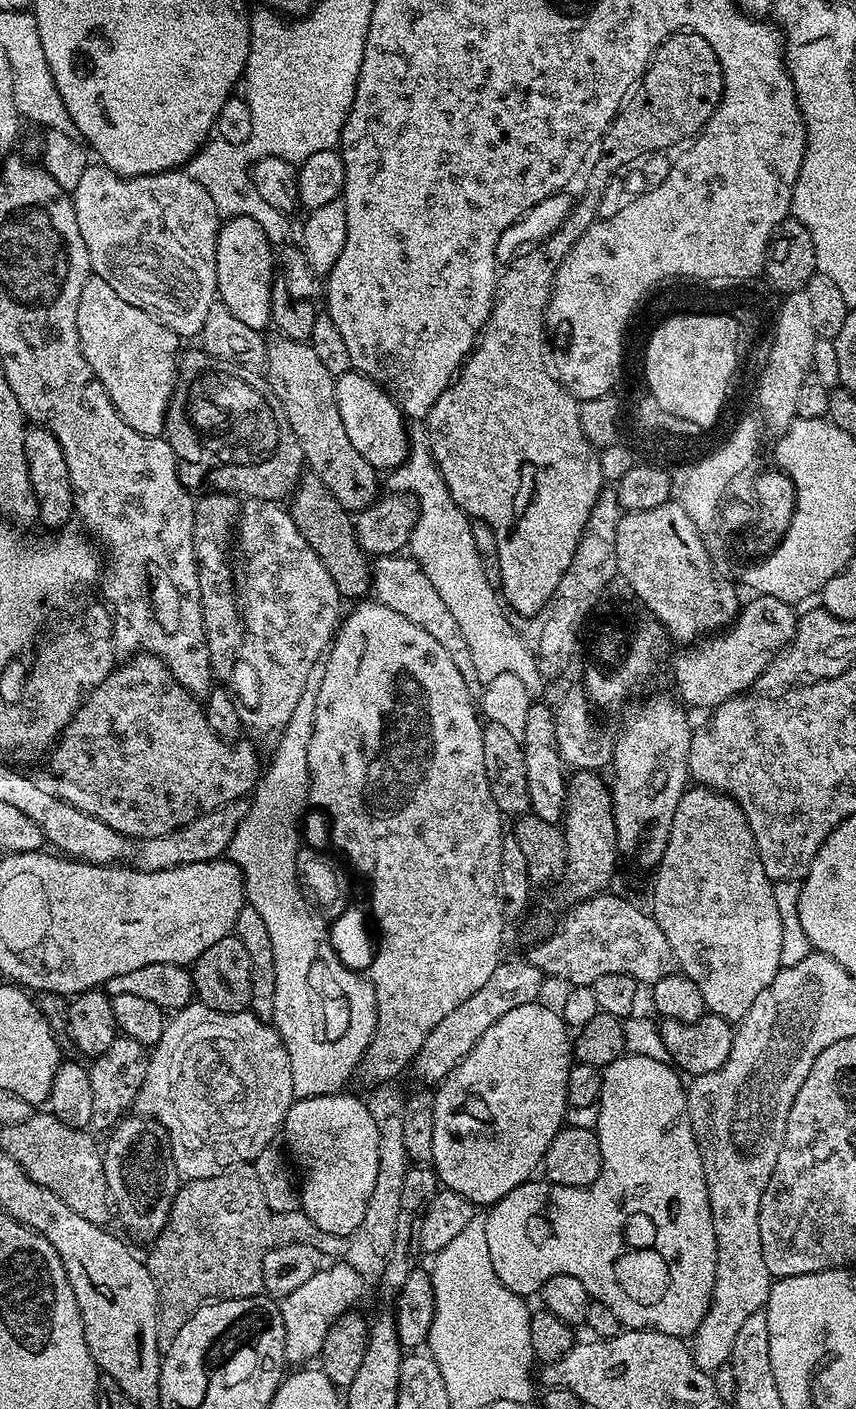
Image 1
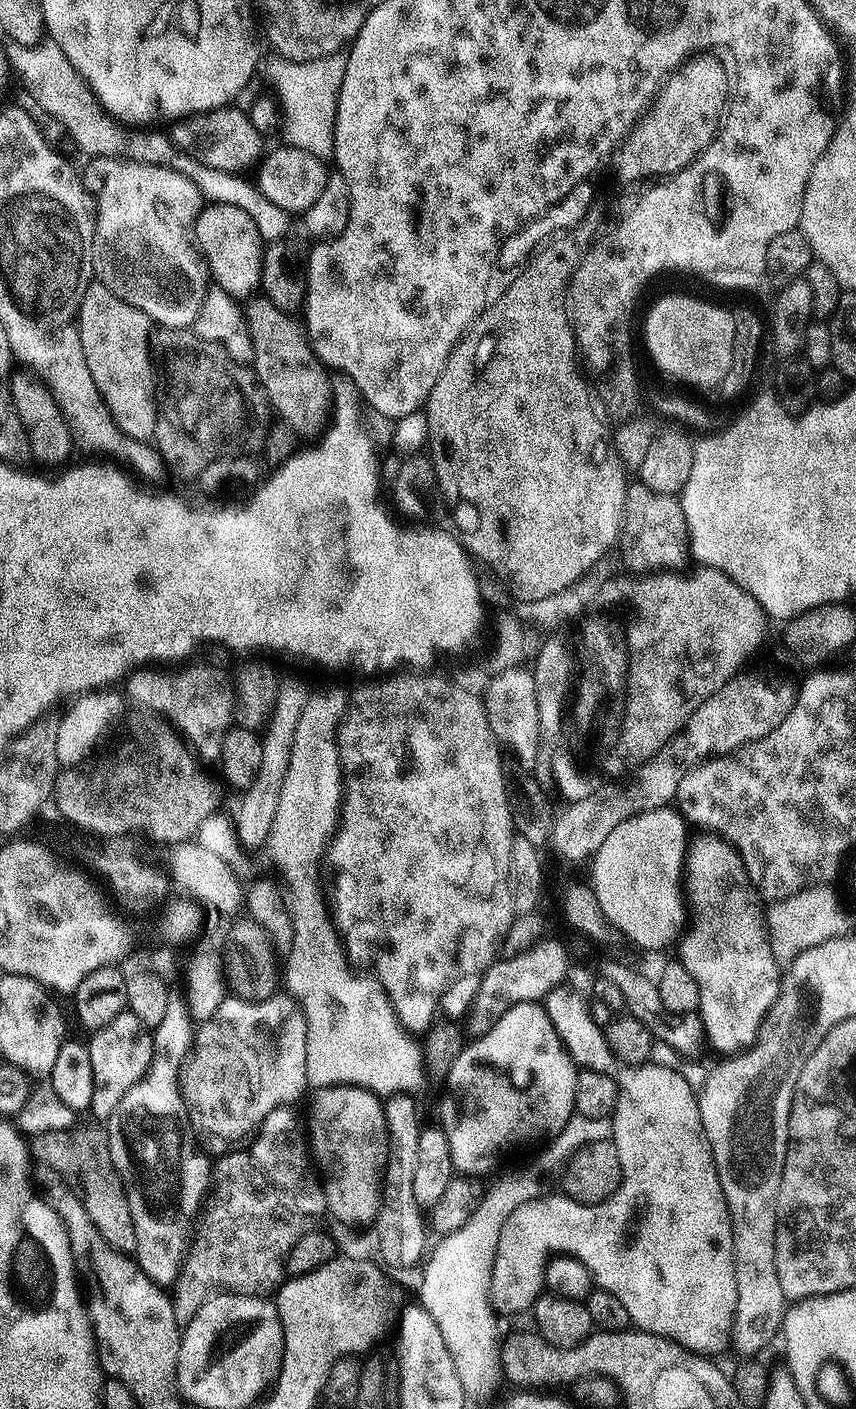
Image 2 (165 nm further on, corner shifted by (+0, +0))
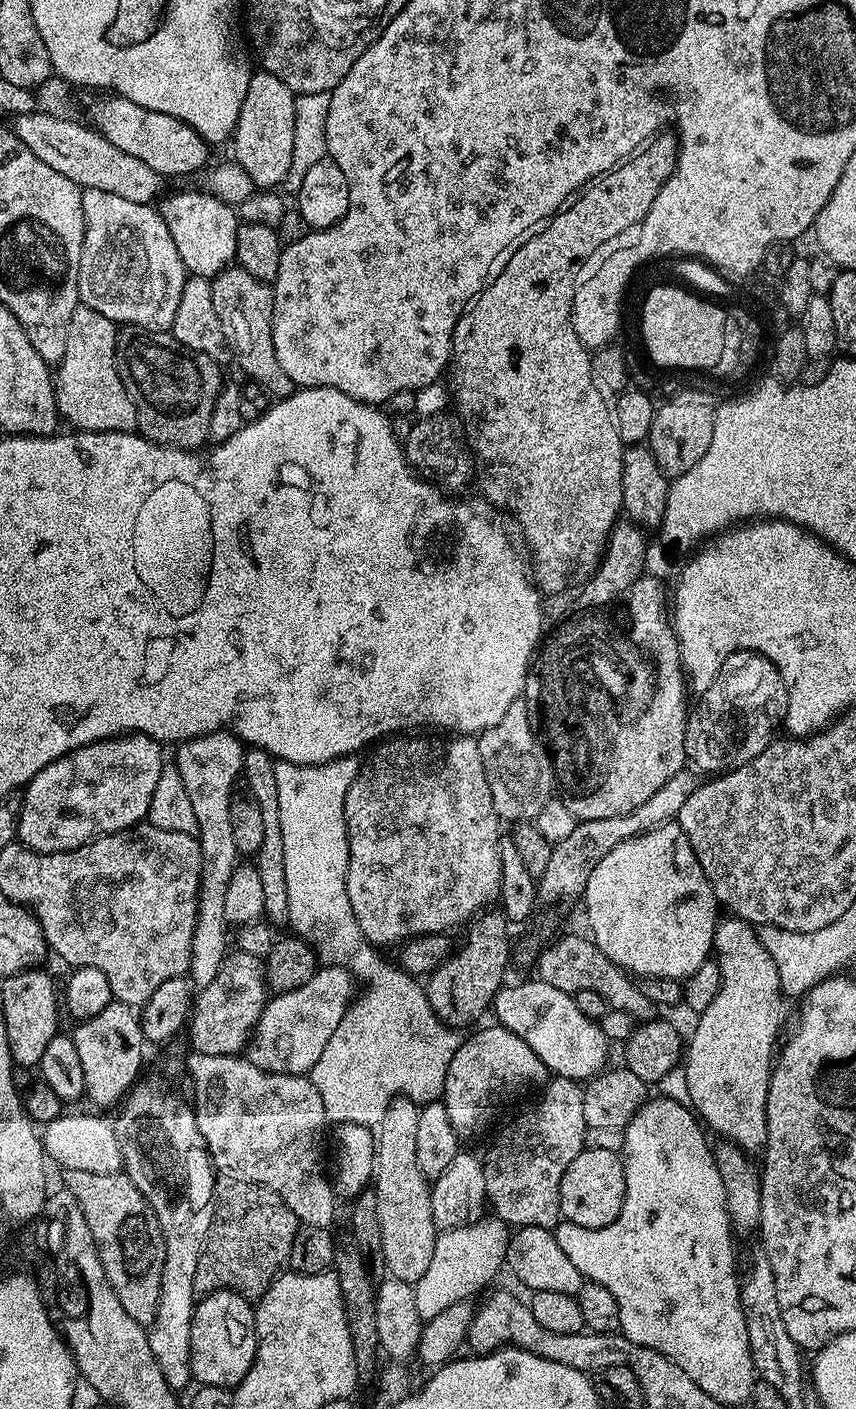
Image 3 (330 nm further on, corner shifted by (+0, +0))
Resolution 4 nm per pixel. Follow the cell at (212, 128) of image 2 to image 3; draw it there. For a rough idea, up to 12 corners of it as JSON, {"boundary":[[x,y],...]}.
{"boundary":[[115,94],[91,123],[165,178],[199,173],[209,145],[183,120]]}

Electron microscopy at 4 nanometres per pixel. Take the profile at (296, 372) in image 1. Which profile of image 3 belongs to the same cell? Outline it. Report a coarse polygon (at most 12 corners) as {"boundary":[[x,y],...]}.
{"boundary":[[211,277],[231,359],[269,397],[292,395],[274,352],[272,289]]}

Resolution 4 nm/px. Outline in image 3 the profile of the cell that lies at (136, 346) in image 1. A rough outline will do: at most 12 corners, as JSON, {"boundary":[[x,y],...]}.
{"boundary":[[79,307],[54,372],[61,417],[131,432],[116,321]]}

